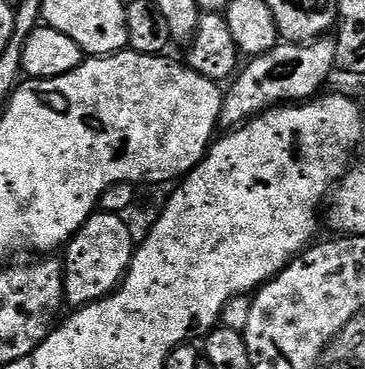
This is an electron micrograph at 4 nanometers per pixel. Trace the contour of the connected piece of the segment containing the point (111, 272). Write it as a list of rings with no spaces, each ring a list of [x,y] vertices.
[[[99,211],[89,216],[83,228],[66,244],[63,293],[72,308],[78,309],[86,303],[95,303],[110,295],[122,283],[137,246],[137,239],[131,236],[131,227],[125,220],[123,215]]]

